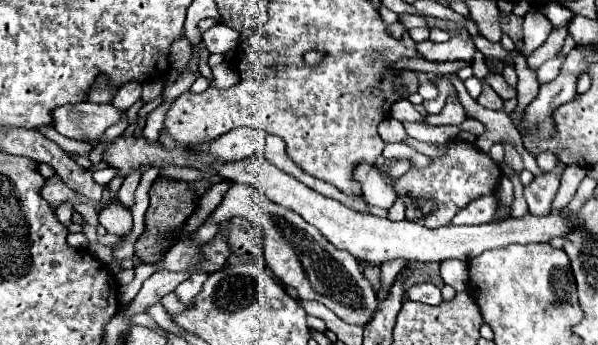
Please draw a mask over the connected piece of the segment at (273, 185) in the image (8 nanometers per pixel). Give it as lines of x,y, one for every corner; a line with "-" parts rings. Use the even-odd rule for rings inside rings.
263,154
249,156
235,162
217,162
215,172
221,174
227,180
249,184
257,190
261,190
271,202
281,204
293,212
297,212
305,222
313,224
335,248
351,252
357,260
365,260
369,264
383,264
395,258
405,258
407,262
443,262
449,258
457,258
463,262
473,260
485,250
493,248
505,248
509,244
531,244
531,242
549,242
551,238
565,238
569,230
573,230
573,224
569,218
561,216
559,212
551,212
549,216
533,216
525,214
521,218
503,218
493,220
489,224
481,226
441,226
435,230
429,230
417,222
393,222
387,218
377,218
371,214
359,214
343,206
341,202
327,198
303,182
295,180
287,172
273,166
269,160
265,160

